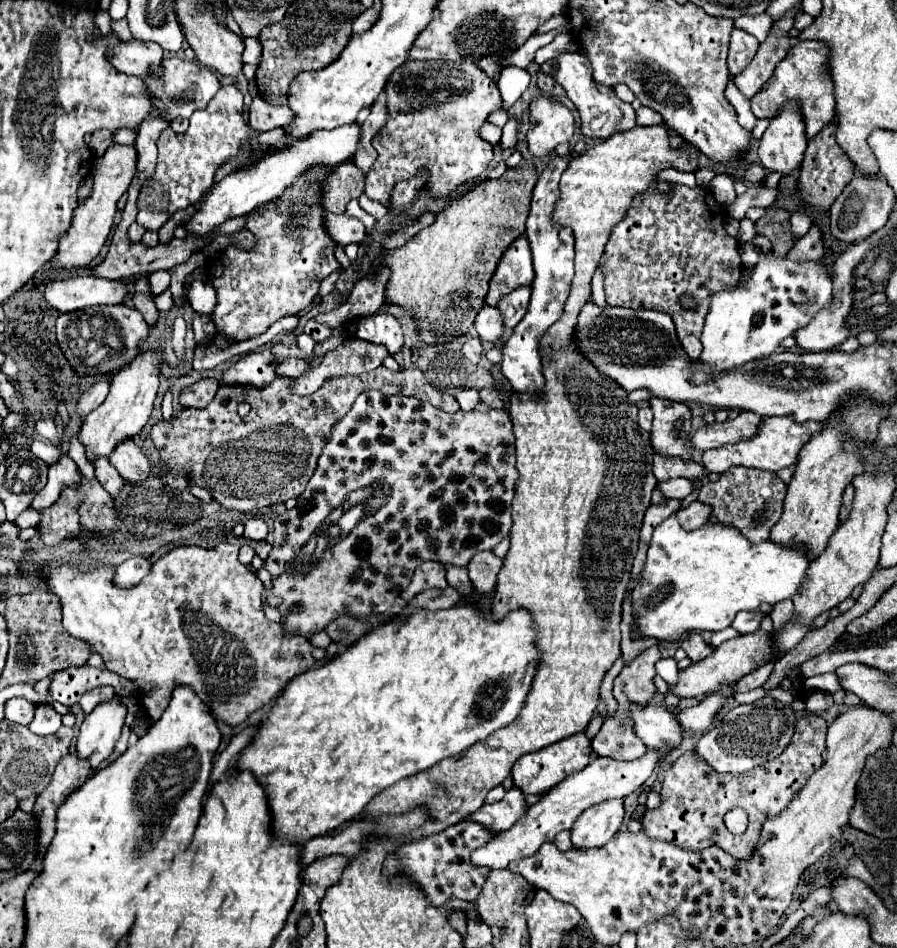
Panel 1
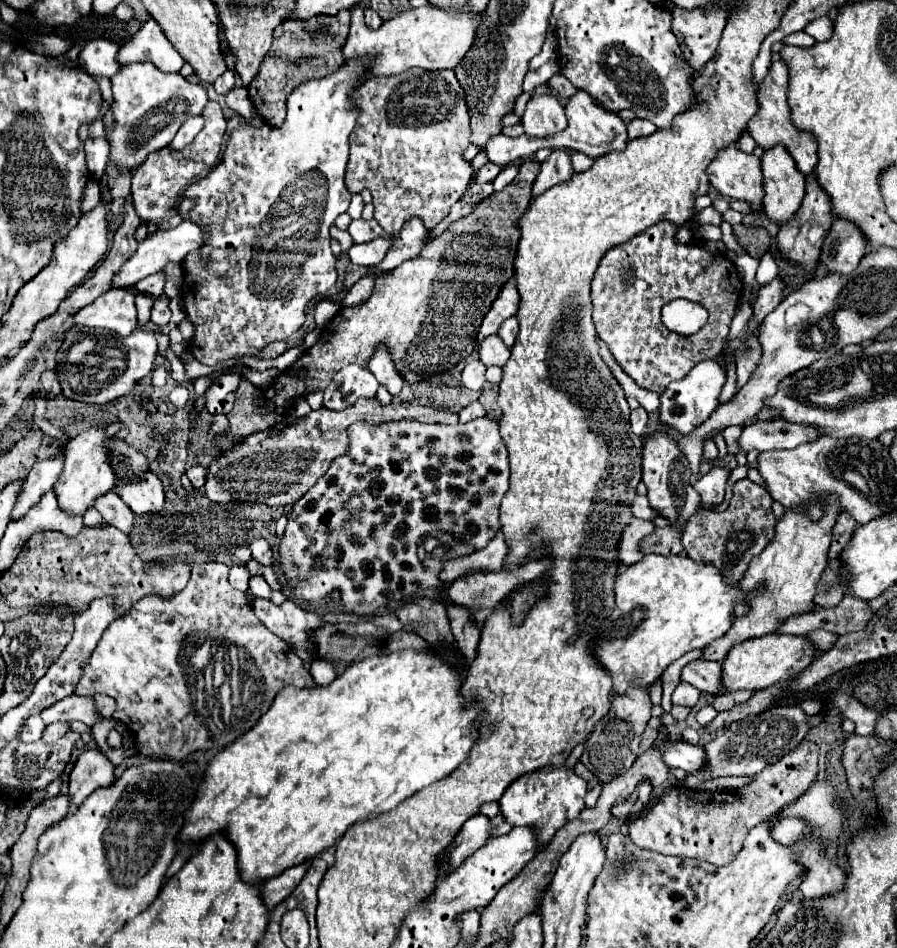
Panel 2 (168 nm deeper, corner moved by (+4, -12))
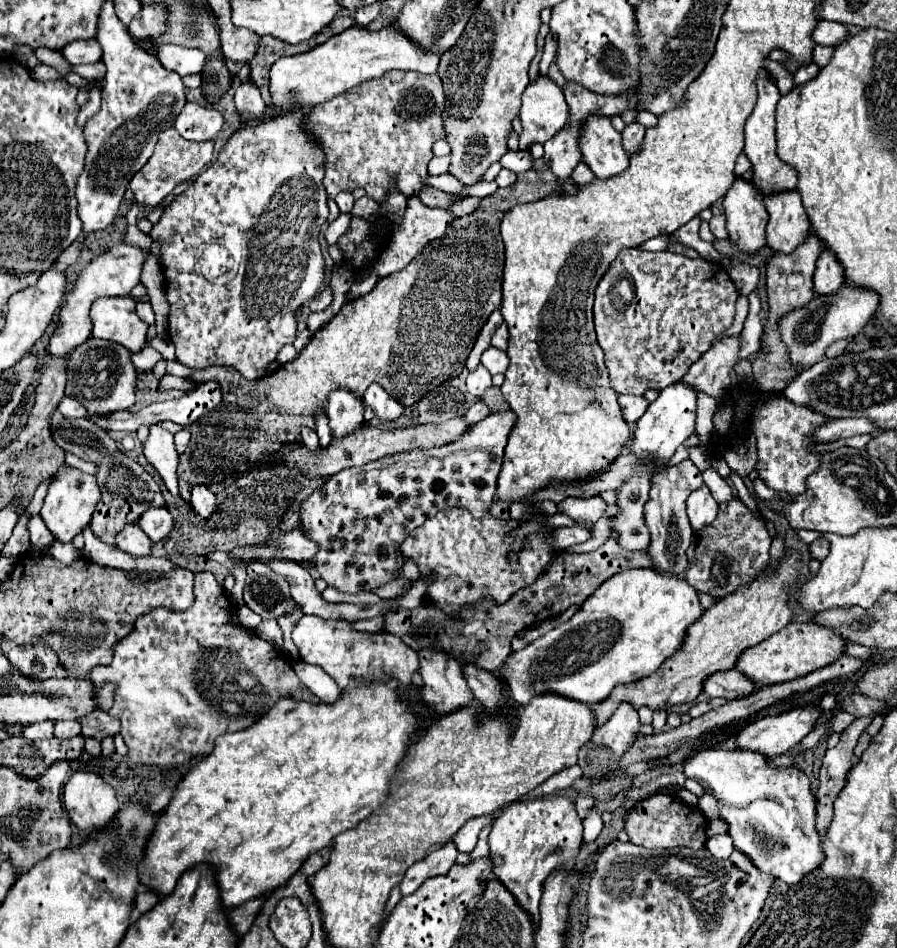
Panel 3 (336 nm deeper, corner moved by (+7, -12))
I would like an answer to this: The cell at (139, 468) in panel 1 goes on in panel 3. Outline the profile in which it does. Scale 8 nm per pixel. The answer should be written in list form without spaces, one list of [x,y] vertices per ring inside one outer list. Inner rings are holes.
[[[149,508],[141,518],[139,518],[139,528],[153,540],[153,542],[163,542],[171,530],[173,530],[173,516],[169,514],[167,508]]]

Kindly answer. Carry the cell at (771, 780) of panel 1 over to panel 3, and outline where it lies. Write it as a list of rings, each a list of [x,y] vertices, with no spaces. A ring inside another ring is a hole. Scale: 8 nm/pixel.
[[[653,794],[641,802],[637,802],[625,822],[625,832],[629,834],[629,842],[645,848],[703,848],[707,842],[705,836],[707,820],[699,810],[685,806],[681,800],[667,794]]]

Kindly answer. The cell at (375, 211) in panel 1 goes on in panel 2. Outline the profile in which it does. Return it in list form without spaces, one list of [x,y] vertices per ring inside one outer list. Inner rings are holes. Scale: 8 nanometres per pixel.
[[[362,218],[352,220],[348,232],[350,232],[352,240],[358,242],[358,244],[360,244],[360,242],[368,242],[368,240],[372,240],[372,238],[376,238],[376,236],[390,236],[390,234],[386,234],[386,232],[382,230],[382,227],[375,219],[369,221]]]

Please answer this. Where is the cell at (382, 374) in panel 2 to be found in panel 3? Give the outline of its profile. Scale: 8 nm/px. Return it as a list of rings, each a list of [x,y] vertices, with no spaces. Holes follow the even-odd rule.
[[[373,382],[367,388],[367,392],[365,392],[365,404],[375,412],[375,418],[381,420],[383,424],[395,422],[403,414],[401,404],[395,398],[391,398],[377,382]]]

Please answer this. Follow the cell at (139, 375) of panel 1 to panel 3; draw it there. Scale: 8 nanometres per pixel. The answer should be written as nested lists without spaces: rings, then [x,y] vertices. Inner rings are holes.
[[[63,464],[57,472],[57,478],[51,482],[49,492],[45,496],[43,508],[41,508],[41,518],[47,526],[47,530],[53,534],[53,538],[61,544],[71,542],[77,534],[81,534],[89,526],[89,518],[93,516],[93,510],[101,498],[101,492],[97,488],[95,476],[83,474],[81,470]]]

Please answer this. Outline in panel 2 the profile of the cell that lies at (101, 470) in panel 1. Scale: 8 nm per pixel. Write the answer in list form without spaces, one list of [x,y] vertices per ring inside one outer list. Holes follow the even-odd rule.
[[[108,492],[100,498],[96,498],[94,508],[100,512],[100,516],[106,520],[106,524],[112,524],[126,534],[132,530],[134,514],[128,506],[124,506],[124,502],[114,492]]]

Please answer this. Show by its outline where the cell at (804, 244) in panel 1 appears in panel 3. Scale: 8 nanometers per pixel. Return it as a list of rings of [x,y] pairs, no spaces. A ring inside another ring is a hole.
[[[723,338],[717,340],[681,378],[681,382],[689,382],[689,386],[697,386],[697,390],[707,392],[713,398],[721,398],[727,388],[739,382],[735,374],[739,354],[739,338]]]

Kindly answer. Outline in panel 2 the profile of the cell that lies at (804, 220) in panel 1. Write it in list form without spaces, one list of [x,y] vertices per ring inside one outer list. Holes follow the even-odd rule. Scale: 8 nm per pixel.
[[[766,252],[766,254],[762,256],[760,266],[758,266],[758,272],[756,272],[756,280],[758,280],[758,284],[760,284],[760,286],[768,284],[772,278],[778,276],[778,270],[780,270],[780,266],[778,266],[776,254]]]

